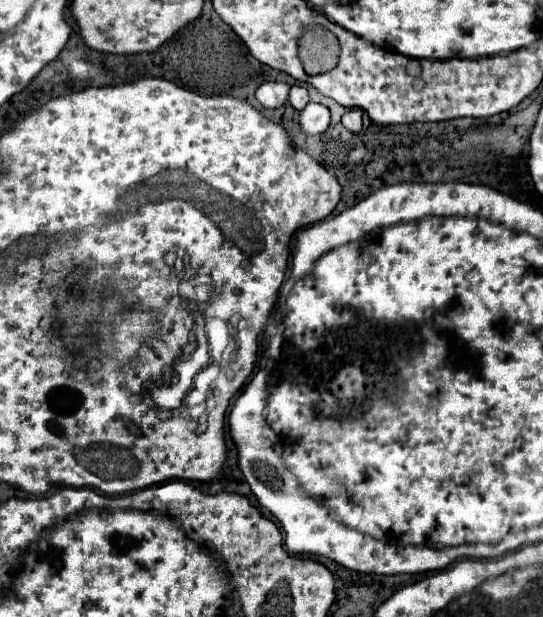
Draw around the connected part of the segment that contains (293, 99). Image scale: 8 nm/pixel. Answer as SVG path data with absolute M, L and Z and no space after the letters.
M293 86L289 92L289 102L295 110L303 110L309 104L309 92L305 86Z

